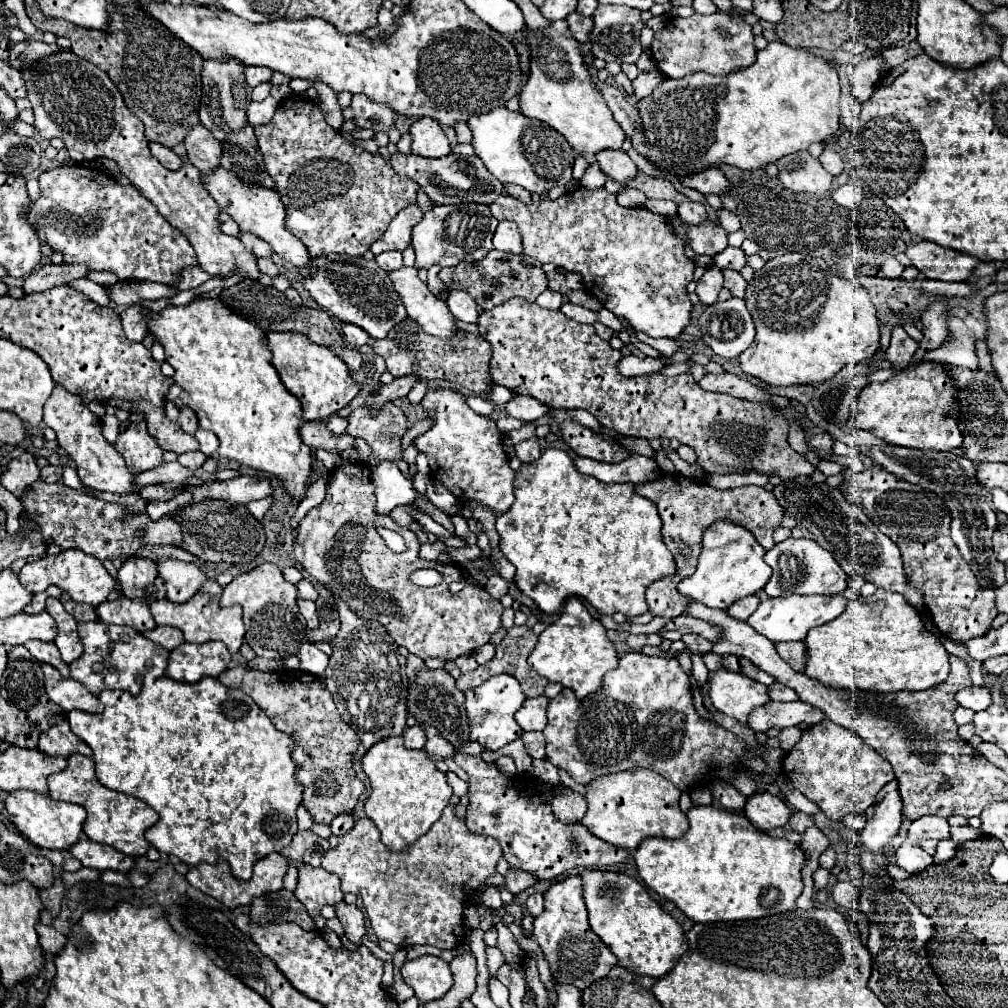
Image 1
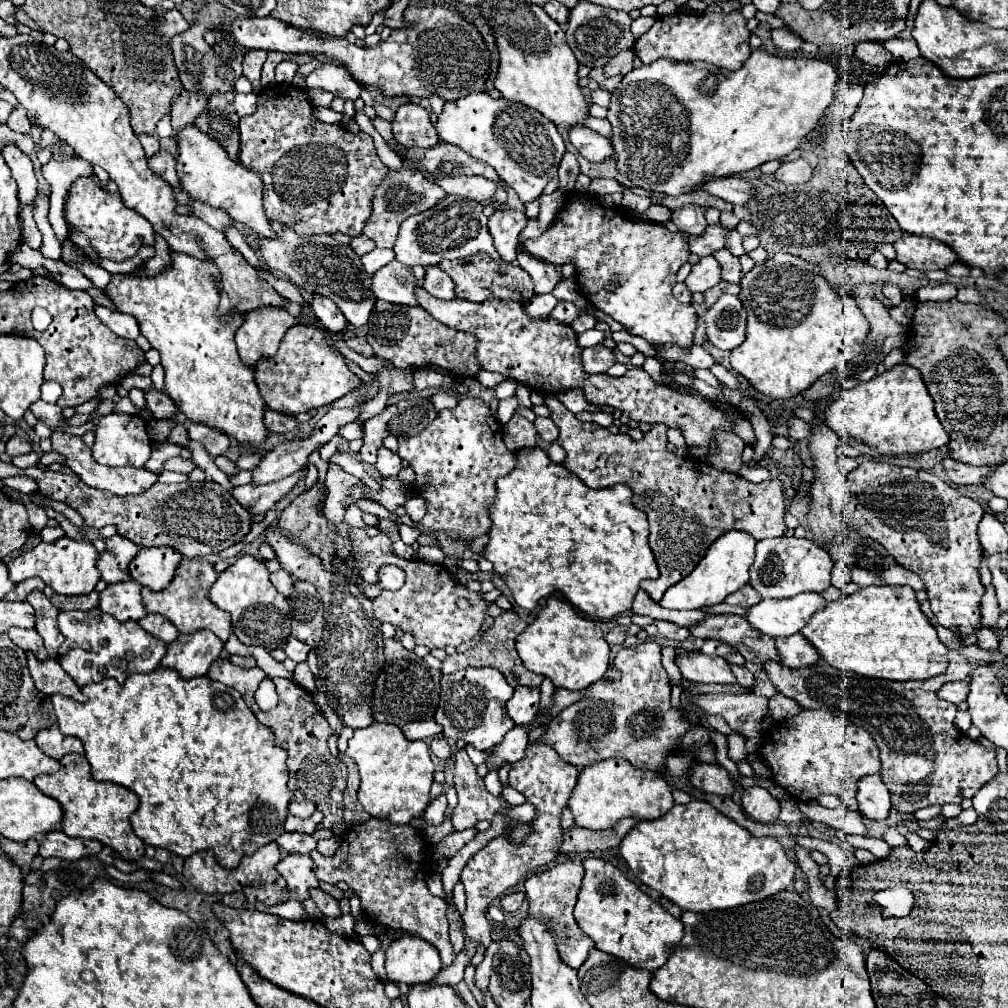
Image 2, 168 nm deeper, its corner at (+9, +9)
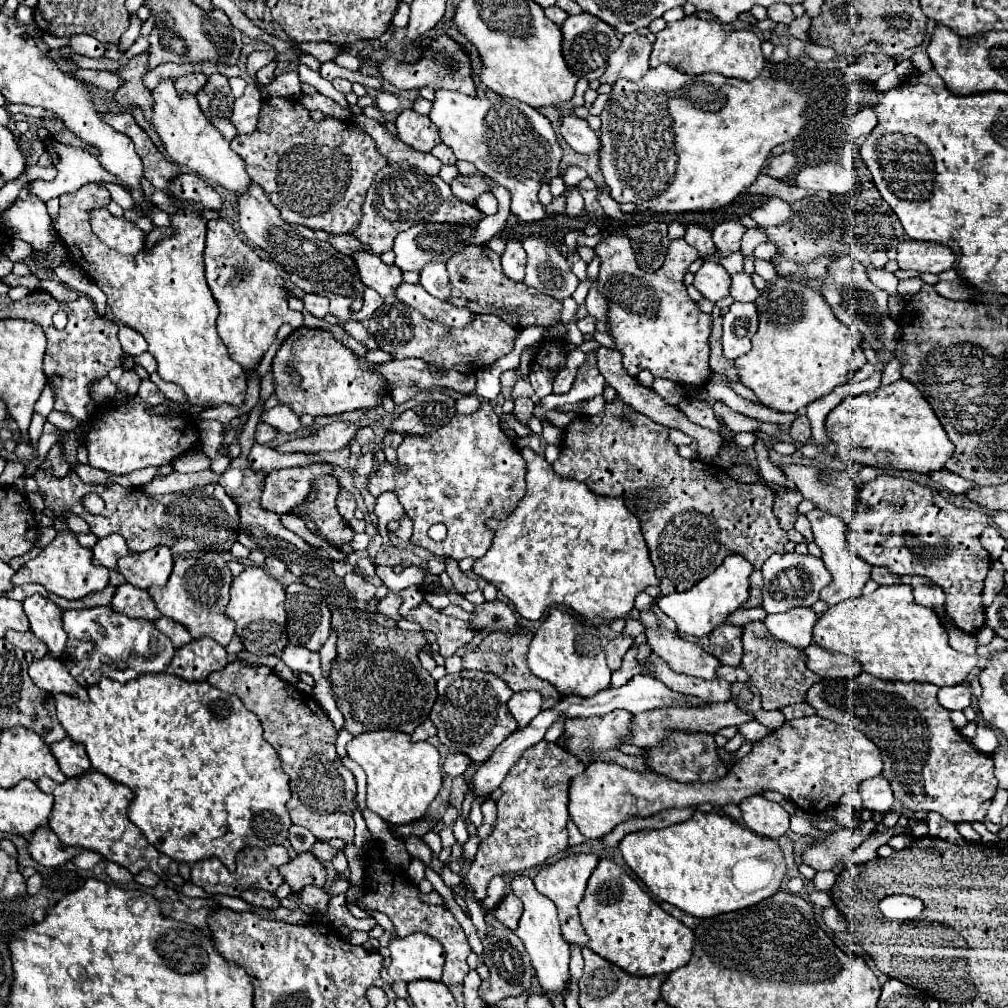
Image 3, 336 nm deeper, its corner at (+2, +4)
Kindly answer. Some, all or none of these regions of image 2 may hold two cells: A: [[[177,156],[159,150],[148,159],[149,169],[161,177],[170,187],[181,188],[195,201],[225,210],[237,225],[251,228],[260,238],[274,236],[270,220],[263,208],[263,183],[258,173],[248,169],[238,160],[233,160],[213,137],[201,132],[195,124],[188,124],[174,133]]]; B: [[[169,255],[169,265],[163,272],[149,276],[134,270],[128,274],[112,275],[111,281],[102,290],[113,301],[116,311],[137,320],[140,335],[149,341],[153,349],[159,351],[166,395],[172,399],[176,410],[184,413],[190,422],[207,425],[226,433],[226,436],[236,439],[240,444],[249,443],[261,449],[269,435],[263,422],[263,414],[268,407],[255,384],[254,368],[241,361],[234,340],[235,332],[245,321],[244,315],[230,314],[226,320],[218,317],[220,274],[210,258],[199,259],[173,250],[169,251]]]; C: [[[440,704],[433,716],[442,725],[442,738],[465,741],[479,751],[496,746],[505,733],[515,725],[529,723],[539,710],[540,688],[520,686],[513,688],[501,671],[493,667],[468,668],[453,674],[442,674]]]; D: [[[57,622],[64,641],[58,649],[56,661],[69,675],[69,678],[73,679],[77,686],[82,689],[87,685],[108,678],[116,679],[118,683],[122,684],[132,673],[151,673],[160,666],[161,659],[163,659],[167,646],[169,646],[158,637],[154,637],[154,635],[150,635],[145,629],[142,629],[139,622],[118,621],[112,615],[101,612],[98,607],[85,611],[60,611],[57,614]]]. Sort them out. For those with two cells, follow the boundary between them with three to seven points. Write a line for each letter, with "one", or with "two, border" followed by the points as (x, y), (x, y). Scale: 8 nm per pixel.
A: two, border (174, 157), (176, 172), (180, 187)
B: one
C: two, border (514, 688), (513, 692), (504, 702), (504, 709), (515, 724)
D: one

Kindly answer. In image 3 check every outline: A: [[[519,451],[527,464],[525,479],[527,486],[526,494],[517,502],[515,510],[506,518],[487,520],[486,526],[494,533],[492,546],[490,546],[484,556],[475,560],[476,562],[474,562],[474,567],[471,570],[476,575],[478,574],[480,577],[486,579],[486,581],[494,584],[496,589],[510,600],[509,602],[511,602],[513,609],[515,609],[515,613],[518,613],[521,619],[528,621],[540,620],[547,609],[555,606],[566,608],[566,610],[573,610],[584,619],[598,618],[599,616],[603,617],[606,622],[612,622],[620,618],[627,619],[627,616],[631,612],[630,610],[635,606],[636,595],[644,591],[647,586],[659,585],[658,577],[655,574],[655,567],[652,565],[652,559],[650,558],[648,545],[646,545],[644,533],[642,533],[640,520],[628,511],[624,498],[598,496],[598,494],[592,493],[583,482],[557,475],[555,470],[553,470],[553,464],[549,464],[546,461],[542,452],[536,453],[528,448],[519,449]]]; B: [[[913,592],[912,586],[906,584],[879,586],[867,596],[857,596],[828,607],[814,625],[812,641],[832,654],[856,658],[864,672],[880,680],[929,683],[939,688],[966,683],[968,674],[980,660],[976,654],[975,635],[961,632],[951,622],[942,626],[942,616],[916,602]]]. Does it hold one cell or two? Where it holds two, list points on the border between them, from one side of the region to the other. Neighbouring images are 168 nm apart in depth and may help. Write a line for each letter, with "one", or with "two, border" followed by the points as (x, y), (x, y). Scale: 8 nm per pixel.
A: one
B: two, border (947, 626), (948, 642), (960, 652), (975, 654)

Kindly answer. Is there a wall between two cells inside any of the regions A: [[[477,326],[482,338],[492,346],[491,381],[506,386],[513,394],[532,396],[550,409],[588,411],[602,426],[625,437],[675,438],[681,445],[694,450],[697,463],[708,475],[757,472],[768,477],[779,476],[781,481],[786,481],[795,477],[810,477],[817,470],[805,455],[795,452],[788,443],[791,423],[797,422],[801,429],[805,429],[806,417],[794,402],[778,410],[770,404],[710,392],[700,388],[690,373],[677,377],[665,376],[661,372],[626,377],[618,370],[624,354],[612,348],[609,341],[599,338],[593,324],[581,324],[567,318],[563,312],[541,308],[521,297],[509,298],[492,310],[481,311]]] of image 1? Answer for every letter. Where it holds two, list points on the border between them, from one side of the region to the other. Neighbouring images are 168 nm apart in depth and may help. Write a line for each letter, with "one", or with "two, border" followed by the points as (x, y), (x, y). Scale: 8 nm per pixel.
A: one

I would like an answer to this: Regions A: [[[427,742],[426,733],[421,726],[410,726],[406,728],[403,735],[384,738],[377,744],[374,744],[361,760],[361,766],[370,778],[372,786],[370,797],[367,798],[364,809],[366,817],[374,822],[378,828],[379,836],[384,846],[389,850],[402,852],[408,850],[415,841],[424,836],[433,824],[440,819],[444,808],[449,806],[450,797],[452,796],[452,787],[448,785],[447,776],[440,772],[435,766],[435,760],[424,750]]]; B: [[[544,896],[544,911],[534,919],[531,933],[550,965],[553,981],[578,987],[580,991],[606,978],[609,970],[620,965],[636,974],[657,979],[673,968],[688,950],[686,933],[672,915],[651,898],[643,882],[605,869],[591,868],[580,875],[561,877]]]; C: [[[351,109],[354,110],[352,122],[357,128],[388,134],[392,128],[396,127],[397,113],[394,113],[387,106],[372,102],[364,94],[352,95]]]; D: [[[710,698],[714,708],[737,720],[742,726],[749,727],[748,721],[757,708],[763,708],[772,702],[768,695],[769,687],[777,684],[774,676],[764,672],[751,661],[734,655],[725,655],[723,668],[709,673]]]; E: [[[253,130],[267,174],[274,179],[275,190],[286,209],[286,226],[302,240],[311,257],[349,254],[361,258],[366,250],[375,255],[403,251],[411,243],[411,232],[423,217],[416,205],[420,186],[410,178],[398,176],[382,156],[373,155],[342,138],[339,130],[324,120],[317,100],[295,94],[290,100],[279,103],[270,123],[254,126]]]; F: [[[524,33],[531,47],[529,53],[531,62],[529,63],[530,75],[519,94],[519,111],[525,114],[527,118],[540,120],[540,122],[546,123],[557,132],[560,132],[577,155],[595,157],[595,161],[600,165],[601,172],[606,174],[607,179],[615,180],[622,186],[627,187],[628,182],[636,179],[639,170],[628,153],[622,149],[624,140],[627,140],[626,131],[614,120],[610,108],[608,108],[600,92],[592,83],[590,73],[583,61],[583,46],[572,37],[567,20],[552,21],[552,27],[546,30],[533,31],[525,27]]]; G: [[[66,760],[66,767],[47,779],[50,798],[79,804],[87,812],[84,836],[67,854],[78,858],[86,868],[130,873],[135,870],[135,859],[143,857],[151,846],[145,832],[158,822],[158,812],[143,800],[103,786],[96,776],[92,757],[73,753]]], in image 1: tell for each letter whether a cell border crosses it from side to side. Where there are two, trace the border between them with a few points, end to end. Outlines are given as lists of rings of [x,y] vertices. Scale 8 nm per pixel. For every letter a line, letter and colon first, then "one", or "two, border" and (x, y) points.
A: two, border (403, 735), (402, 739), (405, 747), (423, 749)
B: two, border (581, 876), (582, 899), (588, 914), (589, 927), (616, 956), (618, 964)
C: one
D: two, border (723, 668), (744, 673), (756, 681), (769, 686)
E: two, border (415, 205), (411, 204), (402, 209), (370, 245), (369, 249)
F: two, border (621, 149), (604, 149), (595, 157)
G: two, border (84, 836), (96, 842), (111, 845), (134, 859)

